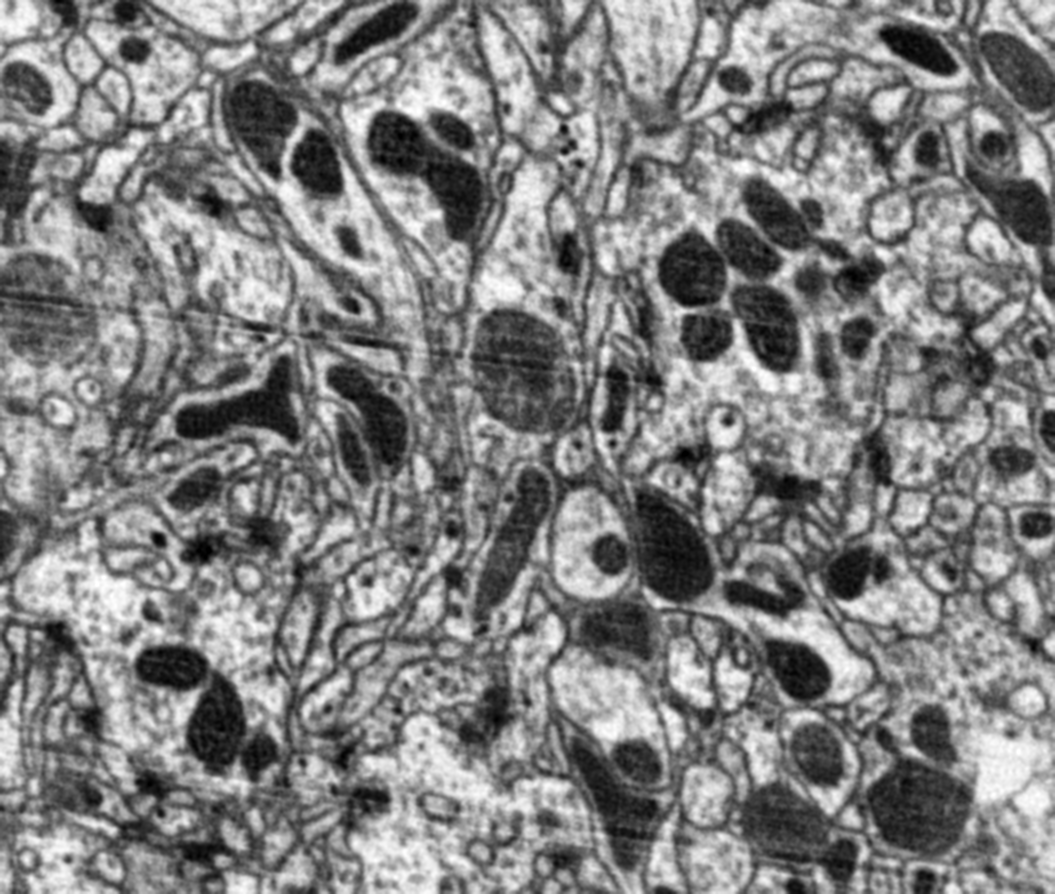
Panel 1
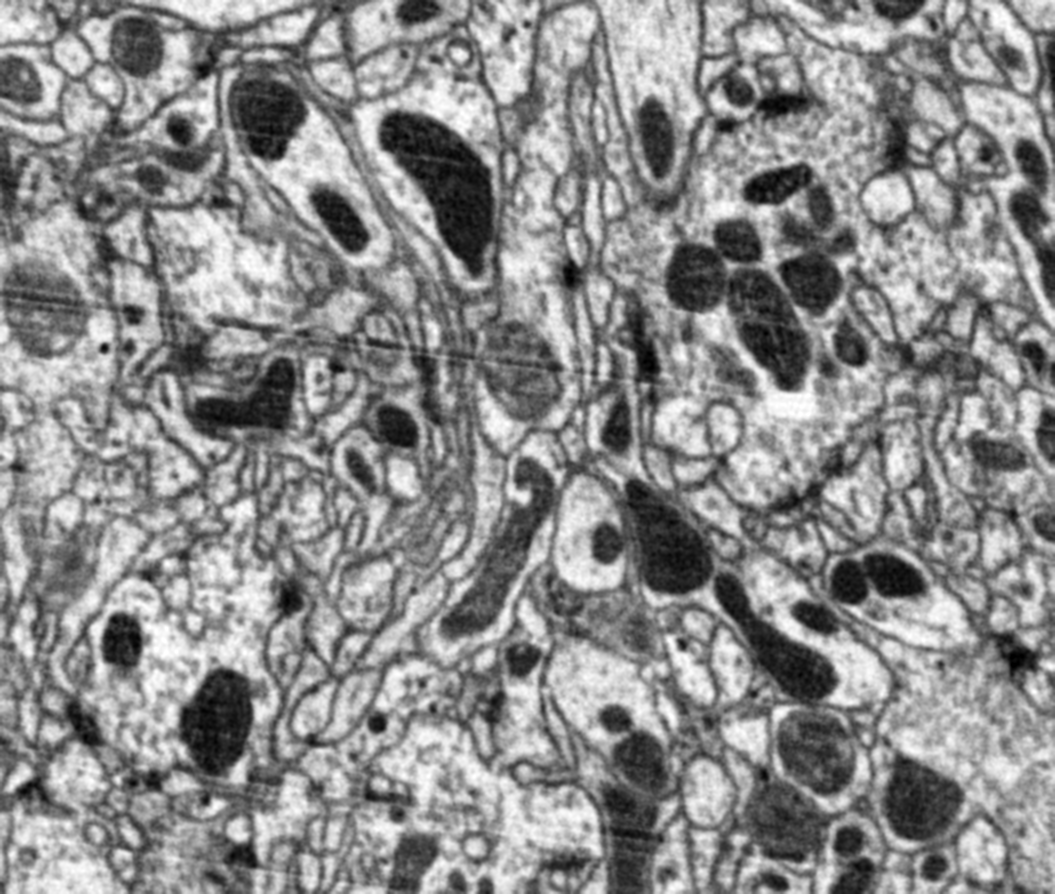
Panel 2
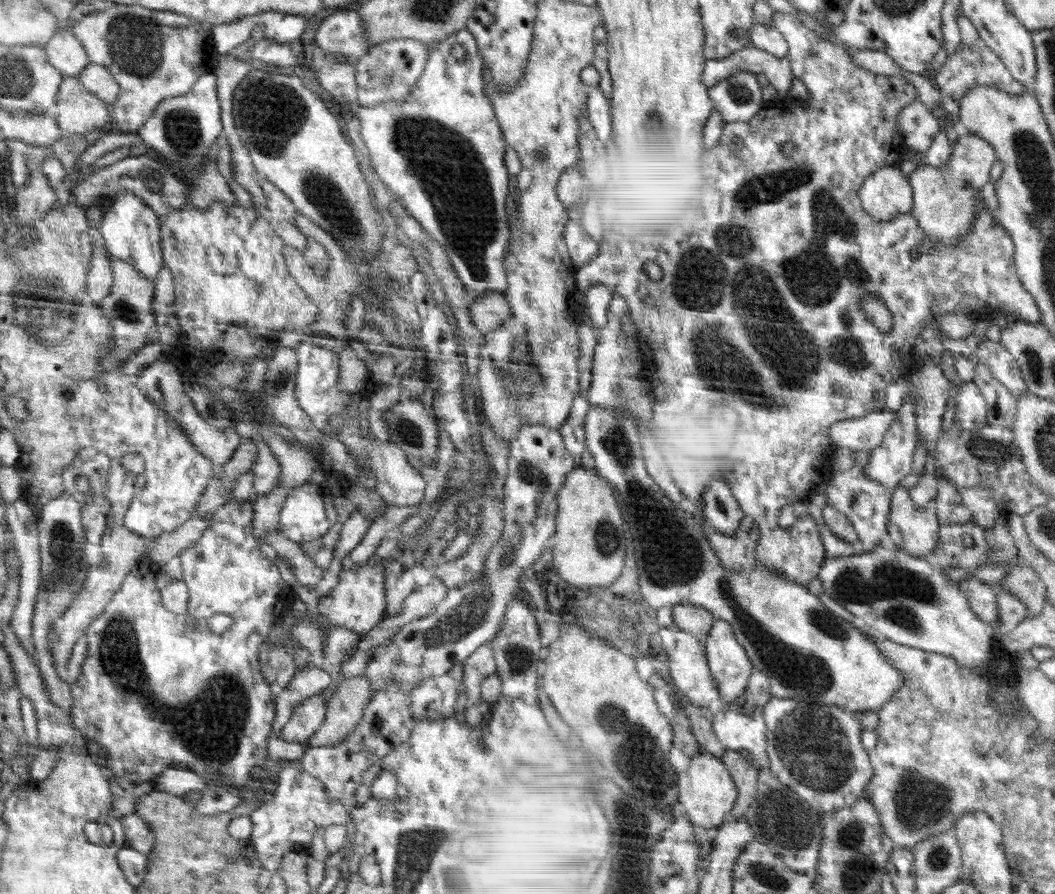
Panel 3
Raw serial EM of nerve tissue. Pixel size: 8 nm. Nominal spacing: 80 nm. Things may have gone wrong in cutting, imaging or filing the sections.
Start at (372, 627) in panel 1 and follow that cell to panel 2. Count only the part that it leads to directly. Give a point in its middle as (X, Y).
(325, 627)

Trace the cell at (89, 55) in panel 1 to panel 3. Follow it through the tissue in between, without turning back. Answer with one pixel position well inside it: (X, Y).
(66, 52)

